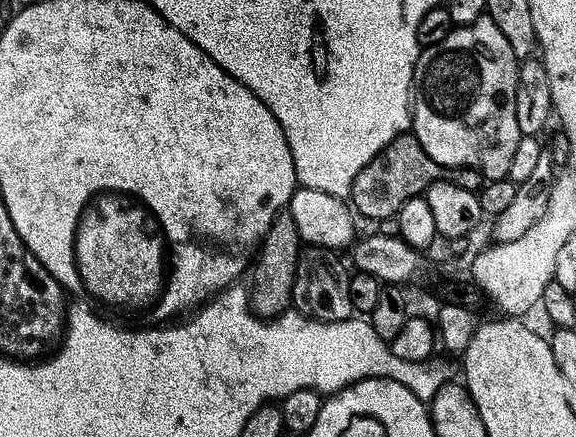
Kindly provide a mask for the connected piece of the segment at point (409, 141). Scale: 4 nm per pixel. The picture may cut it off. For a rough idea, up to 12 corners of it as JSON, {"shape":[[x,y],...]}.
{"shape":[[398,136],[356,178],[353,211],[393,221],[441,168]]}

